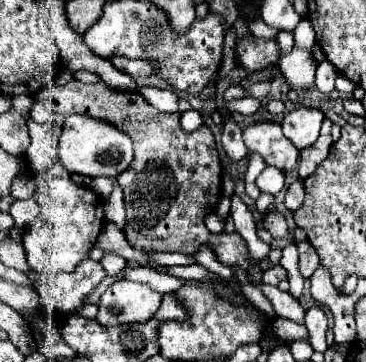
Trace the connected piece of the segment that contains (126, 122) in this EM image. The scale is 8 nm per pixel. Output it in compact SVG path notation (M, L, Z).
M78 80L68 82L66 86L54 86L50 90L42 92L42 100L48 102L48 108L58 114L86 114L94 118L108 120L110 124L122 128L130 134L134 142L134 162L126 172L118 176L118 182L124 190L124 202L126 202L126 226L124 236L128 244L136 250L148 250L148 252L182 252L182 254L194 254L200 250L200 246L210 246L224 266L238 266L242 270L250 270L252 258L246 248L246 242L240 234L212 234L204 226L204 218L216 210L220 198L222 198L222 166L220 156L216 150L214 136L208 126L200 126L194 132L184 132L180 126L180 114L166 114L150 106L140 94L136 92L122 92L108 88L104 82L98 84L84 84Z

